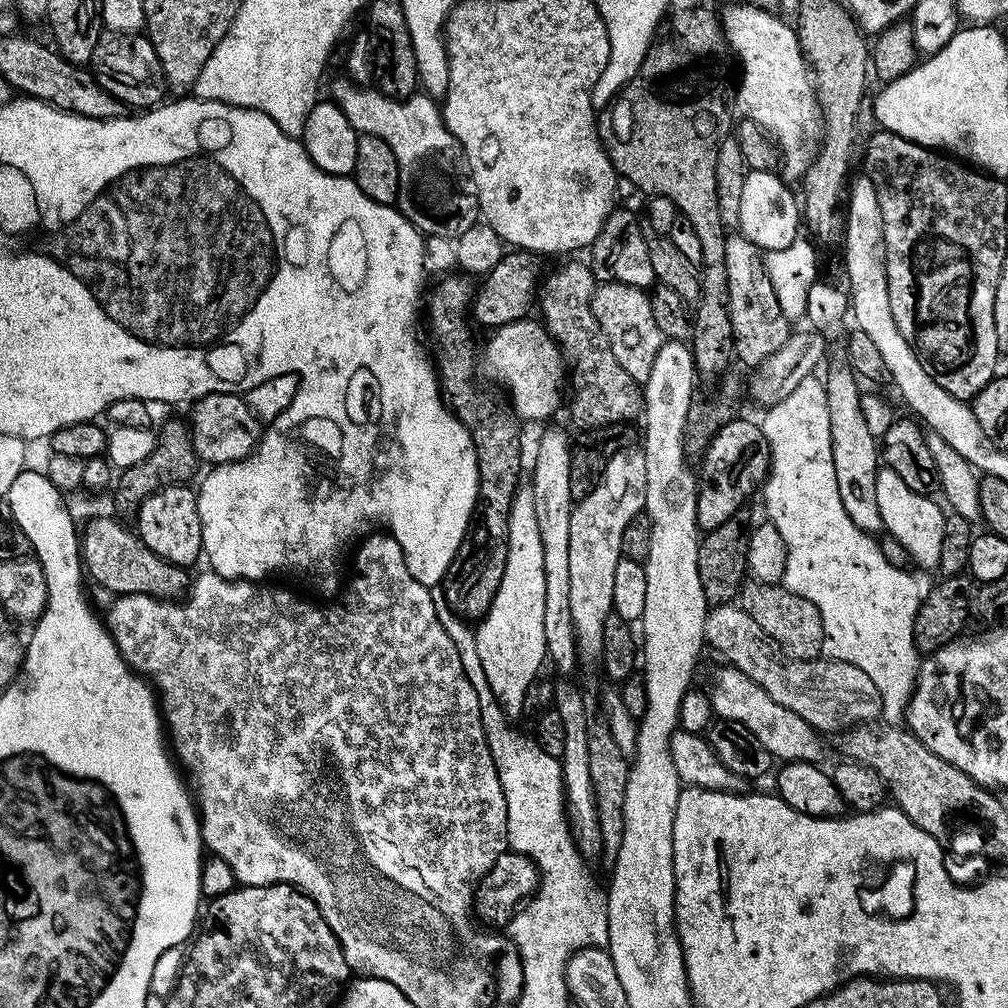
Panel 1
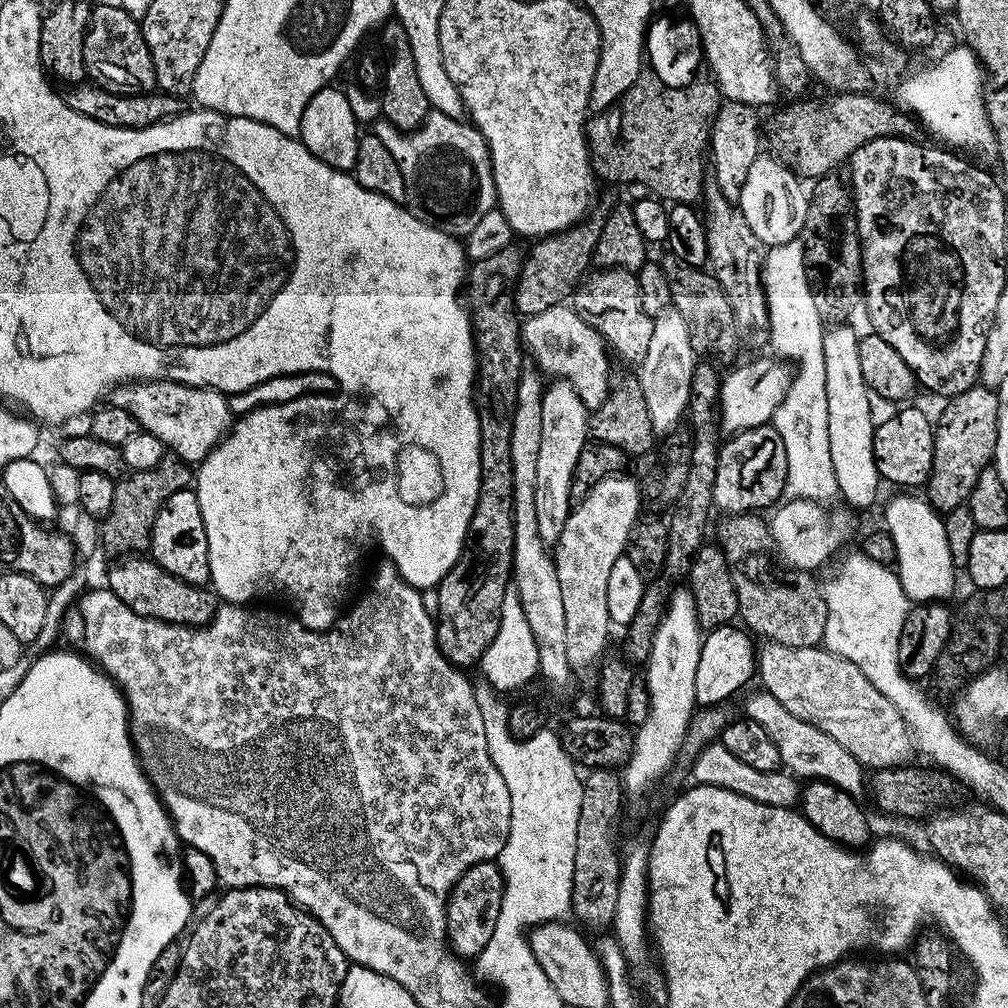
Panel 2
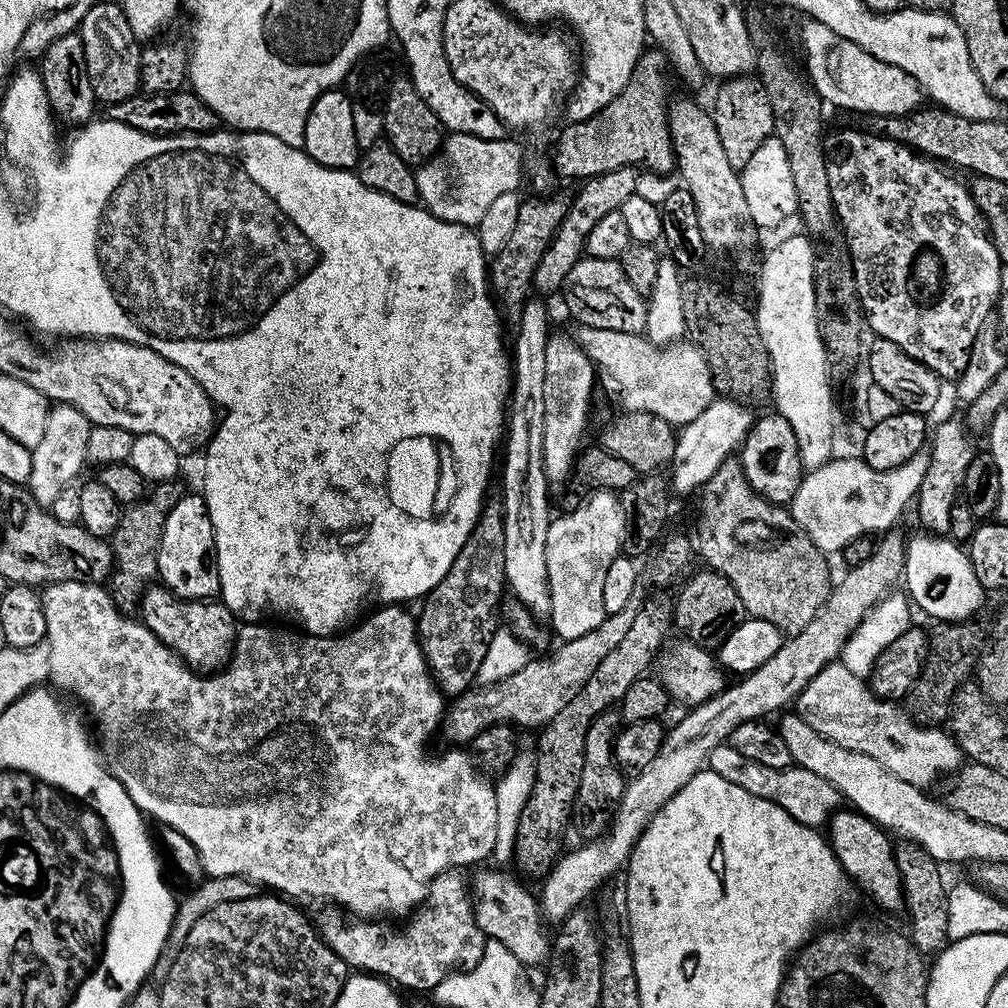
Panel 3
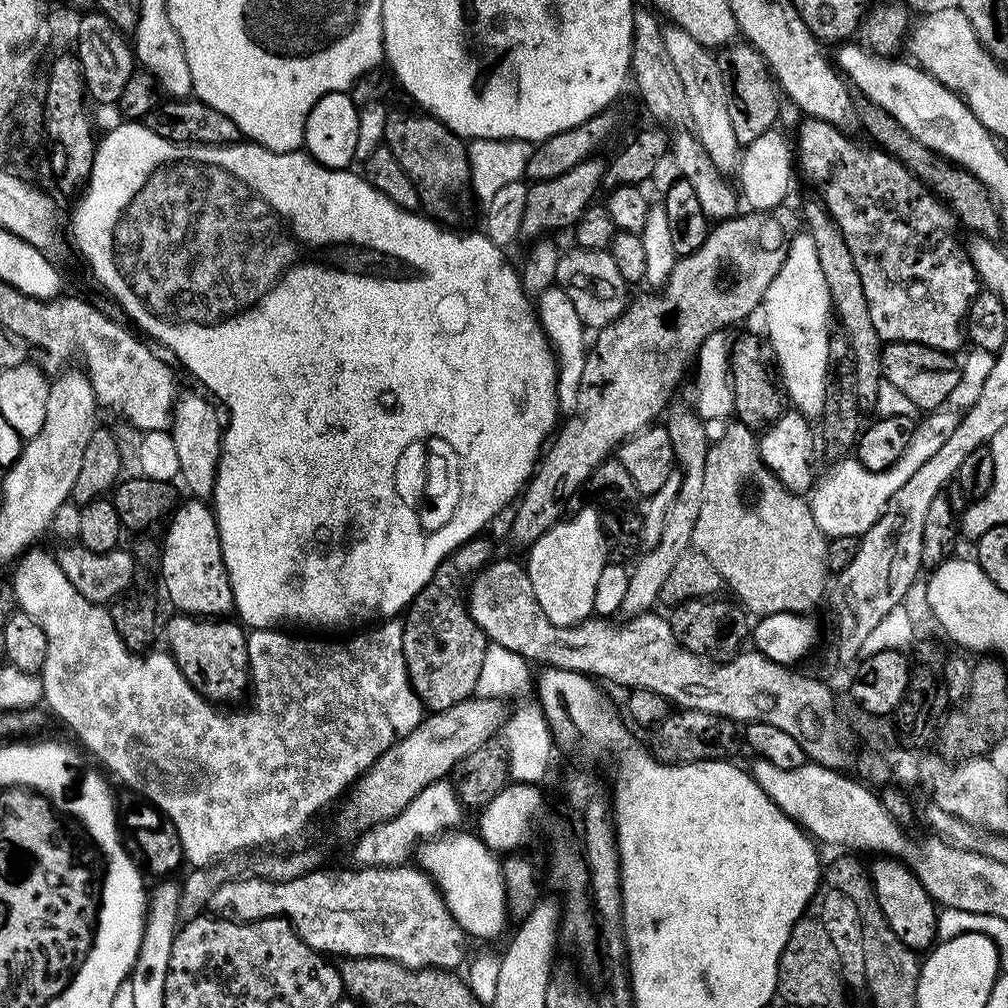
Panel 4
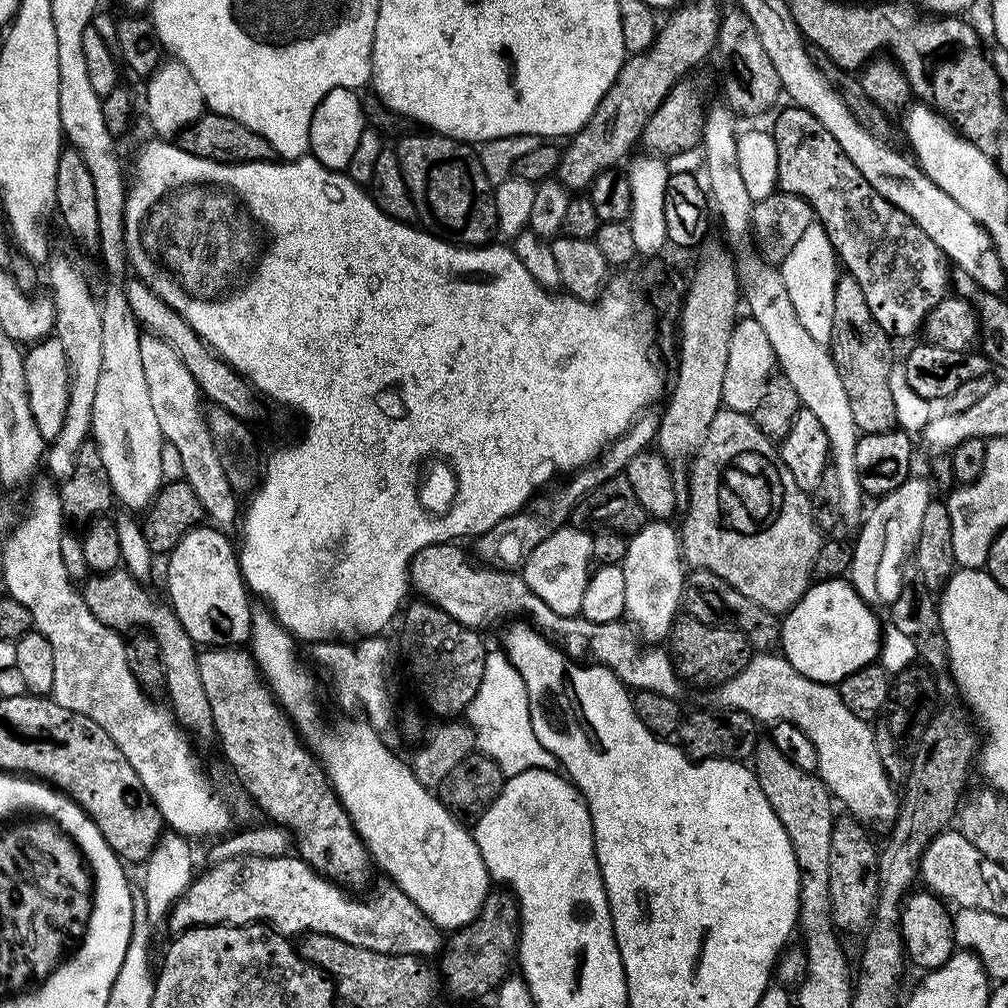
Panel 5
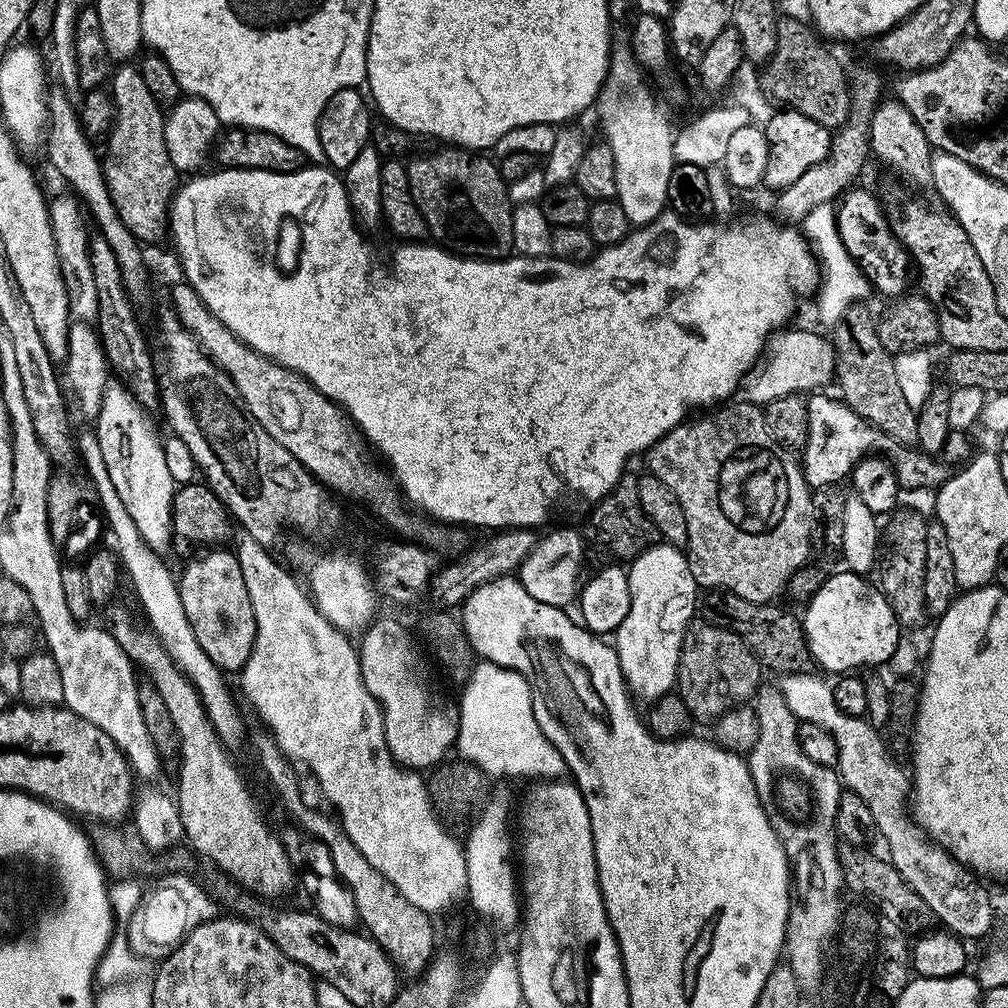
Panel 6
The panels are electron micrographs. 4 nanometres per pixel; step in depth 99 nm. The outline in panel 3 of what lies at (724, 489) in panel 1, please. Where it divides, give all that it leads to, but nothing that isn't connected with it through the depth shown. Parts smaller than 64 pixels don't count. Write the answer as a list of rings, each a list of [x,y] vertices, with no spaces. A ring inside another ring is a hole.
[[[778,414],[764,416],[753,423],[752,428],[738,449],[738,459],[744,477],[750,486],[763,500],[781,506],[791,505],[794,494],[801,480],[806,475],[806,469],[798,454],[798,438],[794,438],[794,430],[790,430],[790,422]]]

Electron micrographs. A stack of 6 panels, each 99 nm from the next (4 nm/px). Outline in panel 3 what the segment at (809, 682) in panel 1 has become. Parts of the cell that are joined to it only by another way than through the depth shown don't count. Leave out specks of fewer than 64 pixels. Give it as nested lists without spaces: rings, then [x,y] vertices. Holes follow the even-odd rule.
[[[842,662],[827,664],[808,683],[794,701],[794,712],[827,740],[870,754],[890,774],[898,774],[902,782],[910,782],[916,788],[927,789],[936,772],[955,773],[966,760],[959,743],[947,731],[915,724],[899,703],[874,695],[865,677],[850,674]]]

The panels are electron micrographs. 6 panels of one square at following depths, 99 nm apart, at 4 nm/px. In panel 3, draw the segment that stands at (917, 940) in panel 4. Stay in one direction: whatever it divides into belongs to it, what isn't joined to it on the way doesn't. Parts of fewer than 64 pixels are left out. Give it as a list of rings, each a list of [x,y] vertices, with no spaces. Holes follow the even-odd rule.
[[[844,806],[828,817],[826,839],[832,845],[832,853],[838,858],[845,877],[851,883],[853,880],[882,911],[896,912],[905,907],[903,882],[900,880],[898,862],[895,861],[894,840],[885,829],[861,812]]]

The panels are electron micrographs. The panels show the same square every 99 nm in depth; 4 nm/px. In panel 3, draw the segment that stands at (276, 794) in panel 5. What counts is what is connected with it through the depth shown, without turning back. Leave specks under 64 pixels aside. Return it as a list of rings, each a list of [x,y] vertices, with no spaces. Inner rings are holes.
[[[153,586],[140,598],[142,623],[170,650],[174,650],[194,672],[212,674],[223,669],[236,649],[238,621],[219,599],[181,600],[169,588]]]

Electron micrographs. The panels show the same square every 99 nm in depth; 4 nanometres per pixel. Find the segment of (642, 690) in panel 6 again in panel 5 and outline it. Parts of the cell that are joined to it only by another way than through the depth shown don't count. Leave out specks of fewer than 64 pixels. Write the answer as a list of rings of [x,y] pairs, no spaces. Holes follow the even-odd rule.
[[[652,520],[642,530],[631,533],[620,563],[626,585],[624,611],[635,631],[648,642],[667,641],[684,599],[686,568],[682,563],[679,535],[672,526],[667,520]]]

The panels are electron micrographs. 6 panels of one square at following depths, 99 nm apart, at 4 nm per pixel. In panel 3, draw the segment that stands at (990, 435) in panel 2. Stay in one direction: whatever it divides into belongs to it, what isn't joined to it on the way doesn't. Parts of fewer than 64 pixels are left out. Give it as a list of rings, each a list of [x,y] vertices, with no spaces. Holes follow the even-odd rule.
[[[944,420],[937,428],[935,425],[930,436],[930,455],[926,474],[922,477],[922,486],[916,491],[914,512],[916,508],[916,516],[924,527],[921,529],[934,536],[949,535],[950,510],[953,509],[954,502],[961,499],[962,486],[966,482],[966,470],[969,469],[970,462],[978,451],[977,445],[972,445],[972,436],[967,432],[969,429],[965,421],[960,420]]]

